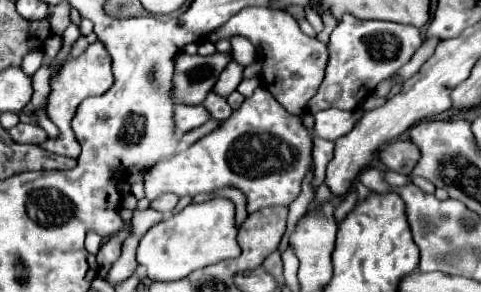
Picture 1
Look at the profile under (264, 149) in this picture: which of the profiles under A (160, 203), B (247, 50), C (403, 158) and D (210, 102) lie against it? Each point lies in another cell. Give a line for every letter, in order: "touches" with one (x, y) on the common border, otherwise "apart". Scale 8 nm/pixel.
A: touches (166, 193)
B: apart
C: apart
D: touches (227, 117)

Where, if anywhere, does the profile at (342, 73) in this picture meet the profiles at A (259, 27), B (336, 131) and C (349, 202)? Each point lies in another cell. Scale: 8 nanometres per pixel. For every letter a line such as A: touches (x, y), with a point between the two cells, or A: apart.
A: touches (323, 77)
B: touches (337, 108)
C: apart

